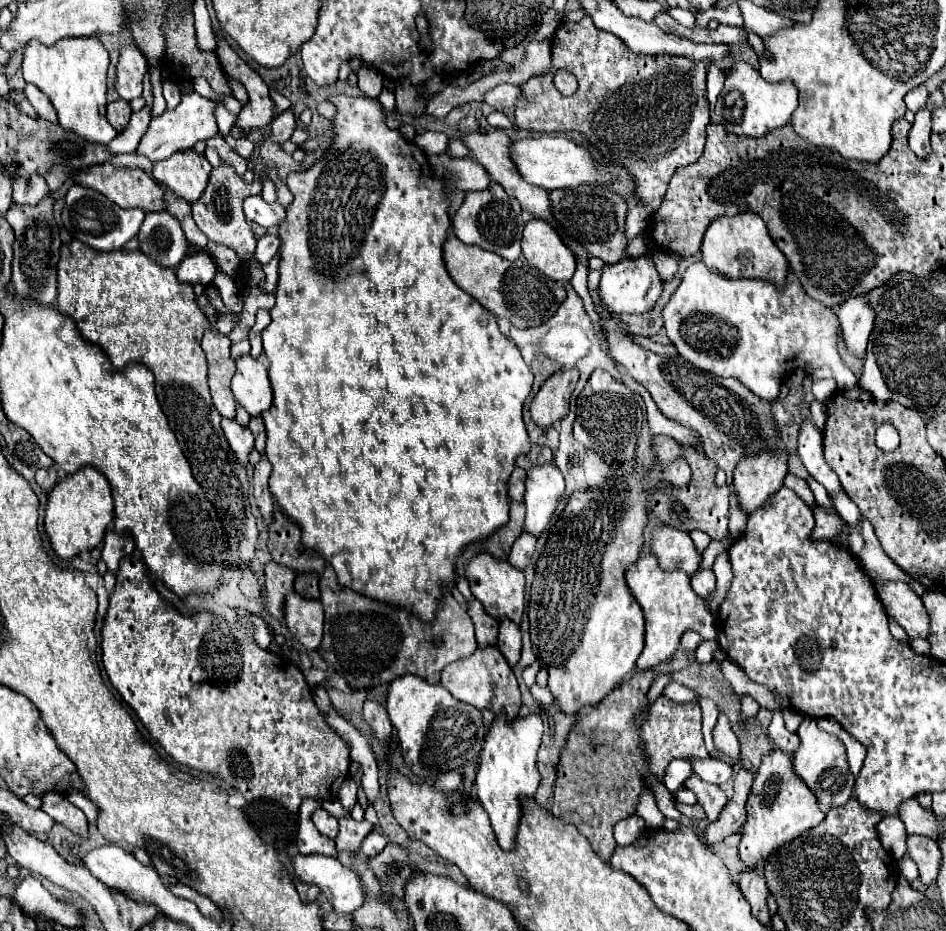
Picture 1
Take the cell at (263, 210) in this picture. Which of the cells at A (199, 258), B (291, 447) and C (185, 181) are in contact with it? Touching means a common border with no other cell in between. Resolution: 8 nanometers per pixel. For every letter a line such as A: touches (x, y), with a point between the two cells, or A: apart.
A: apart
B: touches (283, 219)
C: apart

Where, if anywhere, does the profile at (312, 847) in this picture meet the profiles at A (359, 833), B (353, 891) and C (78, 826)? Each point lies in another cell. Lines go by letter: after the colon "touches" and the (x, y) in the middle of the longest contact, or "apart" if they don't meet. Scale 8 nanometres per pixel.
A: touches (335, 845)
B: touches (318, 853)
C: apart

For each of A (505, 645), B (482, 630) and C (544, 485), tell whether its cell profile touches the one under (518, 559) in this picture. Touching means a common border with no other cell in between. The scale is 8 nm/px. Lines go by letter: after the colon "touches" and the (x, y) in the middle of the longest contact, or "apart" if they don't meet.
A: apart
B: apart
C: touches (530, 533)

